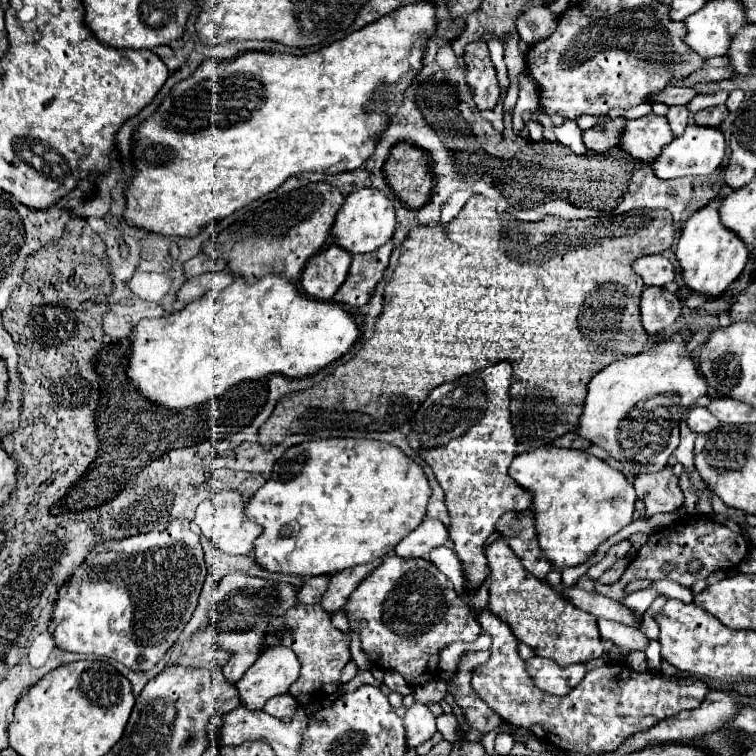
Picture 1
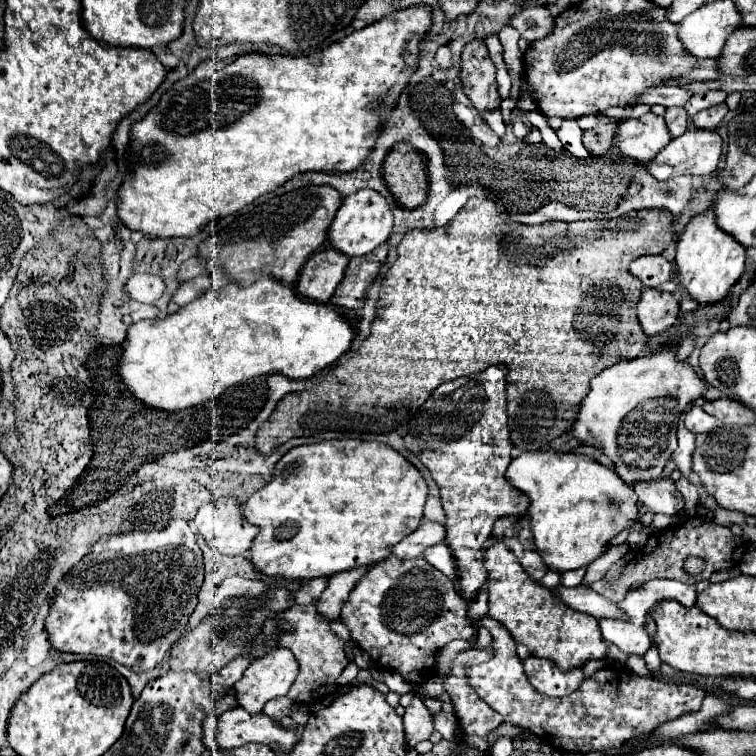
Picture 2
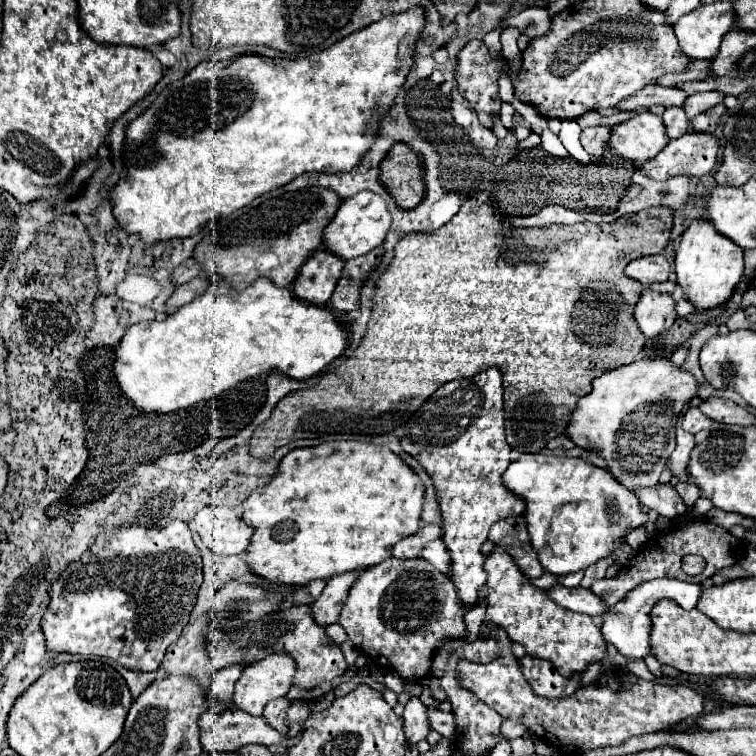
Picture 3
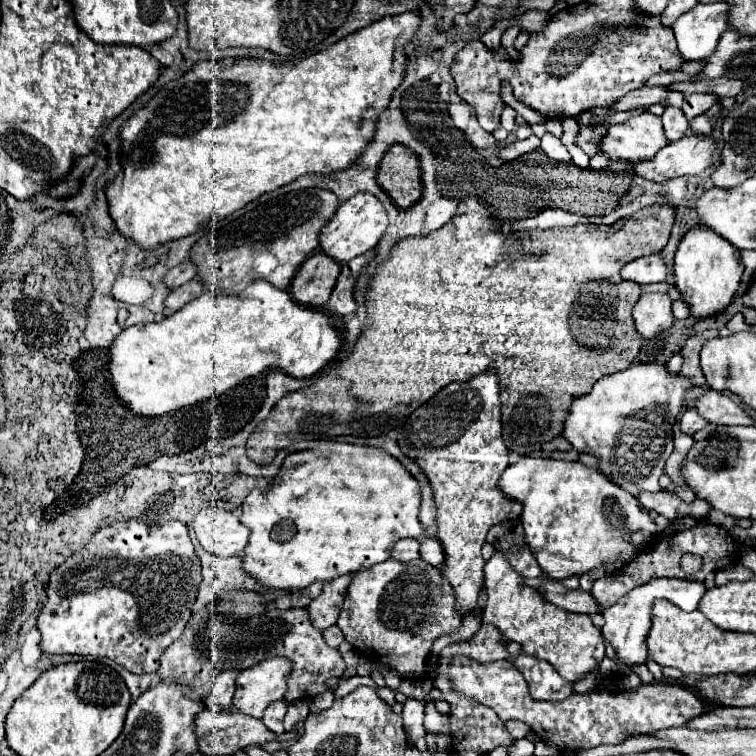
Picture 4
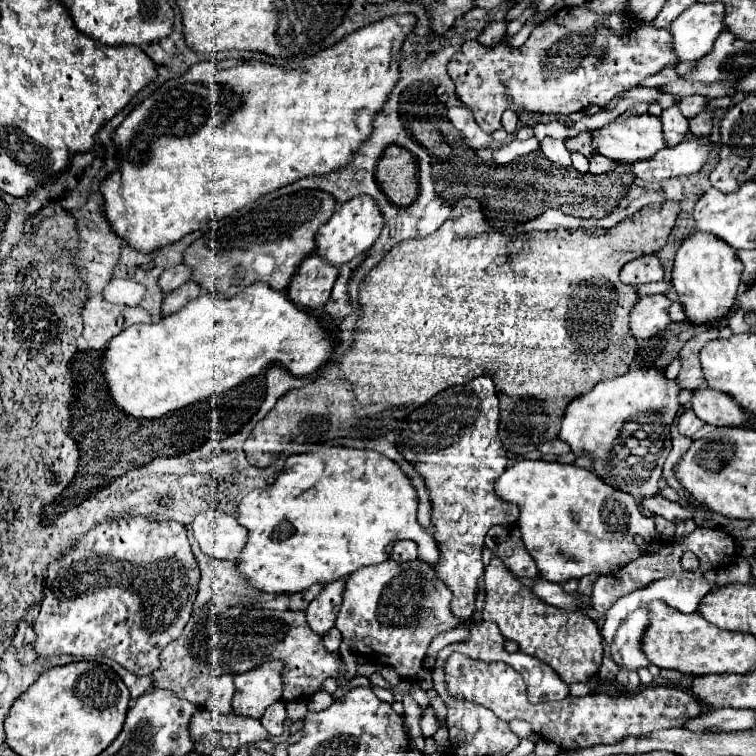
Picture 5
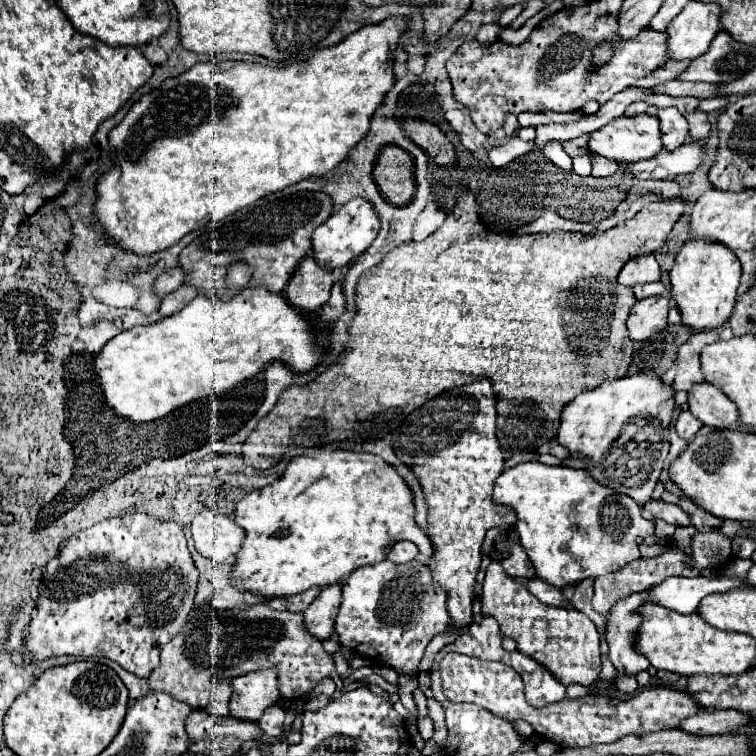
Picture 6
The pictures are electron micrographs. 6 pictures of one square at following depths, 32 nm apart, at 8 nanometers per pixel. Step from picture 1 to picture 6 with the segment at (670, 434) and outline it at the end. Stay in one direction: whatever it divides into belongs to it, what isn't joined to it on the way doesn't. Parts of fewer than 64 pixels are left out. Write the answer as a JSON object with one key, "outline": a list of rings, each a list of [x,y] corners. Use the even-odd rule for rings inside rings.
{"outline":[[[634,374],[630,378],[606,380],[596,390],[582,392],[570,404],[564,406],[560,414],[560,428],[556,432],[556,442],[568,448],[570,458],[588,460],[590,466],[586,468],[586,472],[598,484],[614,490],[616,494],[630,496],[642,506],[650,500],[650,494],[656,488],[658,476],[668,456],[668,432],[670,432],[674,410],[676,410],[676,404],[674,404],[672,386],[666,388],[662,380],[654,374]]]}

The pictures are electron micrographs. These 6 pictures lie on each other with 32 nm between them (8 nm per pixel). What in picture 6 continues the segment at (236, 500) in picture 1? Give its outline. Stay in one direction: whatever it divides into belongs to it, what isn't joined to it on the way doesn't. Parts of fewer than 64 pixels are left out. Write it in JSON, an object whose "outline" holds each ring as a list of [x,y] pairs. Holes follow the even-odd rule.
{"outline":[[[208,508],[196,514],[190,526],[194,548],[204,558],[234,564],[234,558],[242,548],[242,530],[238,530],[232,520],[234,518],[222,516]]]}

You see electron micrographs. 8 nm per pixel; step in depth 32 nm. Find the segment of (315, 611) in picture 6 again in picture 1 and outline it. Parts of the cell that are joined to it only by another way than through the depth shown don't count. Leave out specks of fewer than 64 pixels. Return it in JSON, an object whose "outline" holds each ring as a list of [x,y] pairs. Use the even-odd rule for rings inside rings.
{"outline":[[[378,558],[374,562],[368,562],[366,566],[354,566],[354,570],[344,570],[342,574],[332,574],[330,576],[330,584],[328,590],[324,592],[320,606],[322,610],[326,610],[328,614],[334,614],[338,610],[342,610],[342,606],[346,604],[348,596],[356,590],[356,586],[362,582],[366,572],[372,572],[384,558]]]}

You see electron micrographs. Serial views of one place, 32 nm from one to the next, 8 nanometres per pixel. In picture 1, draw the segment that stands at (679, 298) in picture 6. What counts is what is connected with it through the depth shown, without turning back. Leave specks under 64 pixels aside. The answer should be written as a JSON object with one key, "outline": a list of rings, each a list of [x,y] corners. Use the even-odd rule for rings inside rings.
{"outline":[[[714,200],[686,222],[676,246],[676,260],[680,264],[684,286],[690,292],[706,298],[718,298],[742,274],[748,260],[748,246],[742,246],[730,230],[722,230],[722,222],[718,222],[718,200]]]}

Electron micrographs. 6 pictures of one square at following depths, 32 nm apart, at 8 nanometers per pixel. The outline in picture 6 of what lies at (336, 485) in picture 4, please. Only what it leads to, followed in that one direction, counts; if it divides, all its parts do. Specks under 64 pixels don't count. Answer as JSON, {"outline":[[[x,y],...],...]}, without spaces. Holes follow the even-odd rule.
{"outline":[[[320,450],[316,456],[310,456],[310,458],[308,456],[292,458],[290,464],[288,464],[288,468],[286,468],[286,472],[282,474],[282,478],[278,482],[274,482],[272,486],[266,486],[262,490],[254,490],[254,492],[246,494],[236,504],[234,516],[236,516],[234,522],[244,530],[246,538],[242,542],[242,550],[236,556],[236,562],[232,566],[230,576],[232,576],[236,588],[246,590],[246,592],[252,592],[252,594],[258,594],[258,596],[264,596],[264,598],[286,598],[286,596],[292,596],[292,594],[306,592],[312,586],[324,588],[324,586],[336,584],[344,576],[348,576],[350,572],[354,572],[356,568],[384,560],[386,550],[390,550],[390,544],[394,544],[398,540],[410,540],[410,542],[414,542],[418,546],[418,556],[420,556],[420,562],[422,564],[428,562],[432,558],[432,554],[434,554],[434,550],[430,550],[430,538],[426,538],[426,534],[414,522],[414,504],[412,504],[412,492],[410,492],[408,484],[398,476],[398,472],[390,464],[386,464],[380,456],[374,456],[374,454],[358,454],[358,452],[344,452],[344,450]]]}

